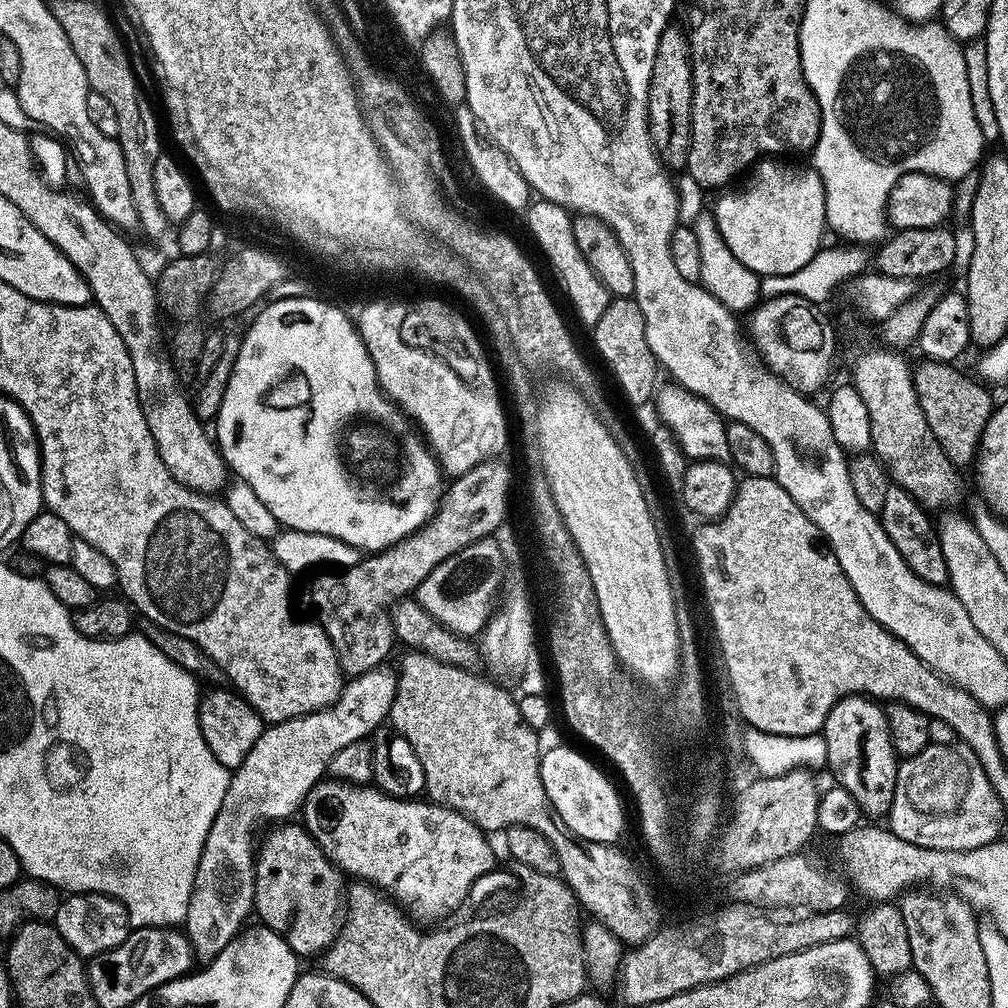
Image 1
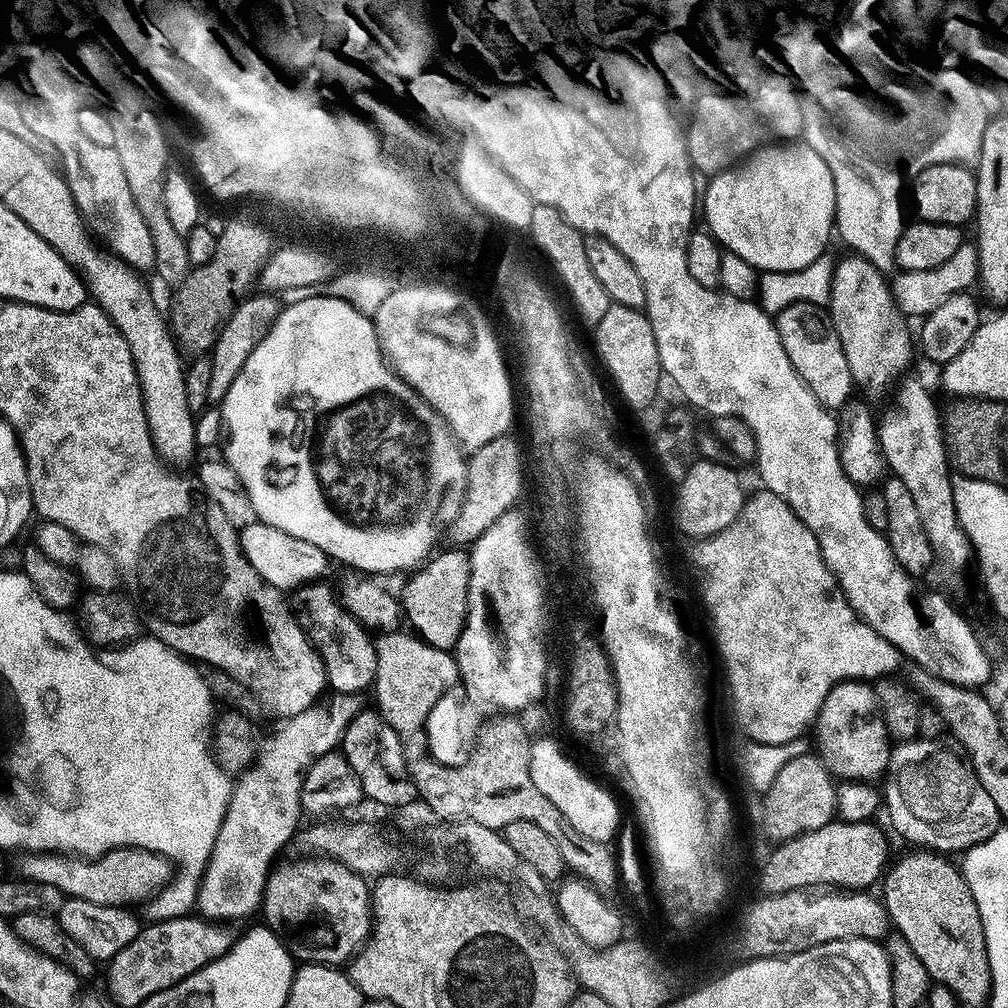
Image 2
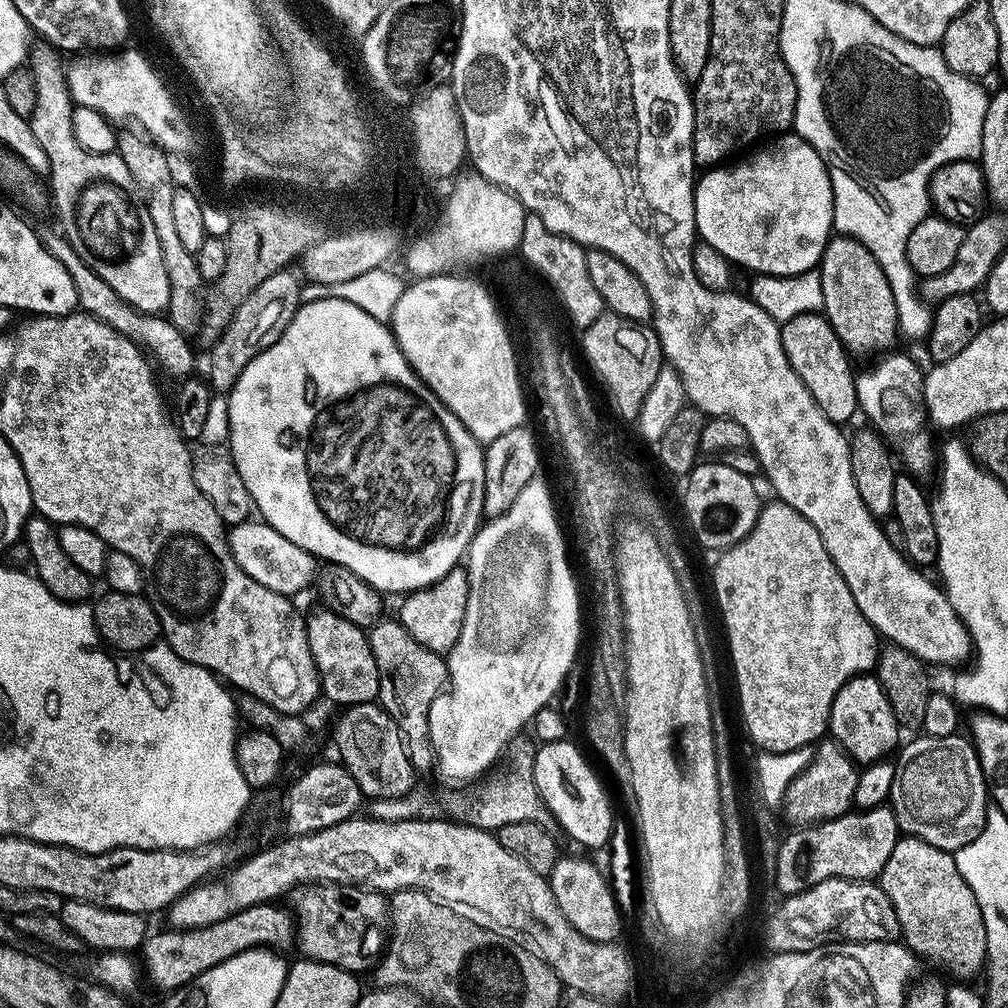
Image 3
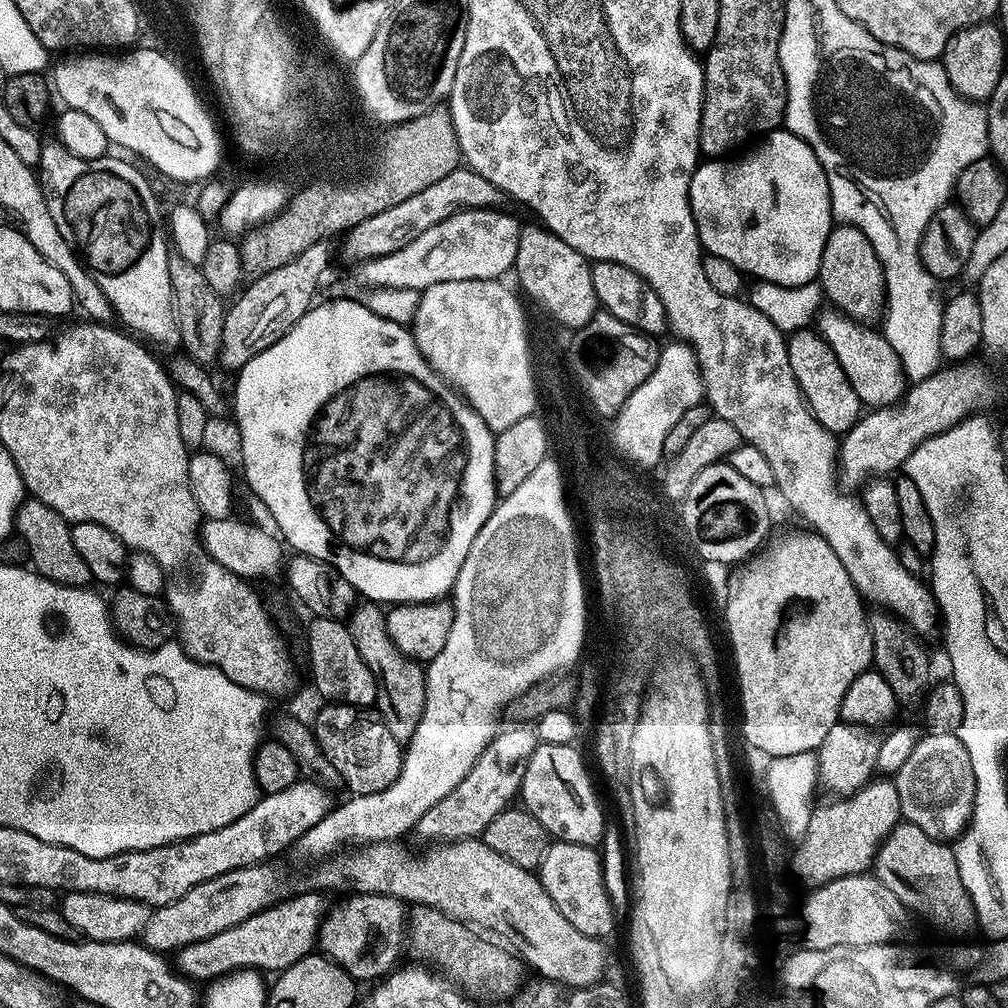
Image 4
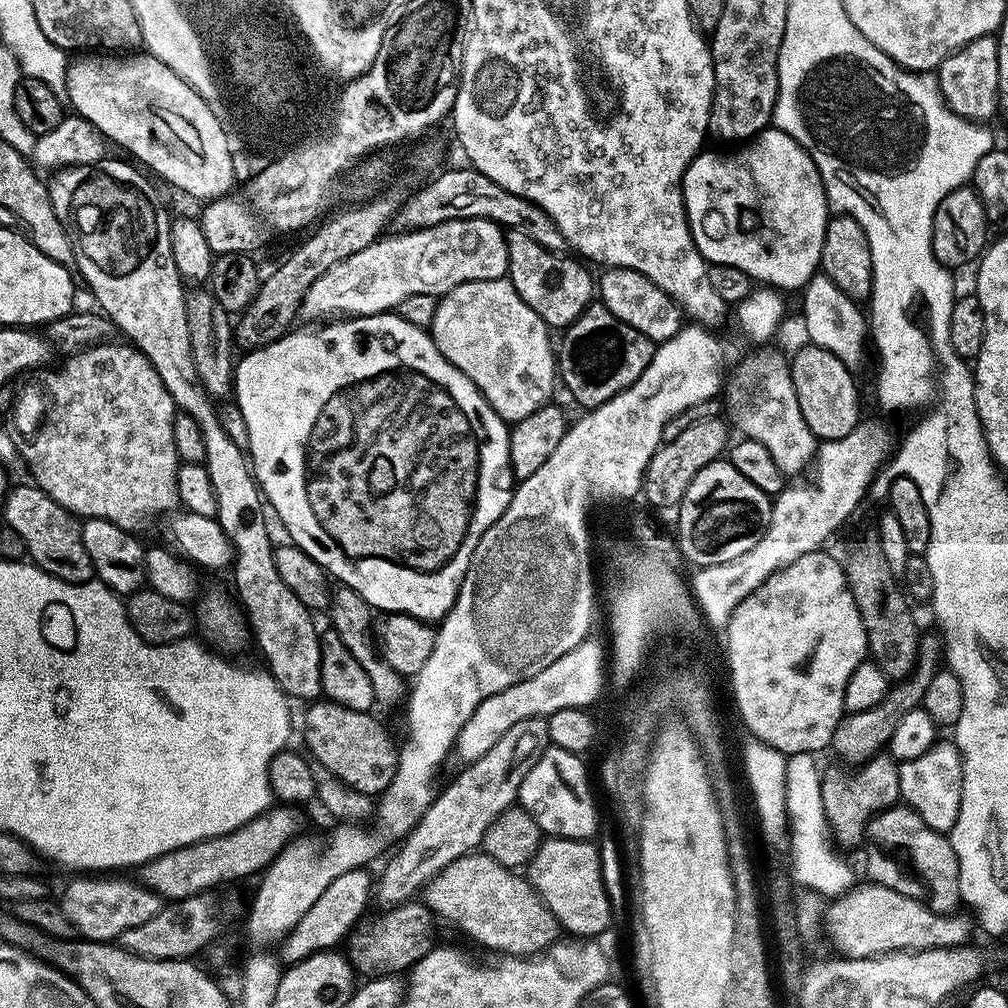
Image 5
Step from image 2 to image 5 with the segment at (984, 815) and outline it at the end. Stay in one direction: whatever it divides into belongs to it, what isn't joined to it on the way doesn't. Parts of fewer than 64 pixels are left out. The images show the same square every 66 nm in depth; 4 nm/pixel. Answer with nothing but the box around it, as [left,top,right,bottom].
[900,742,964,833]

